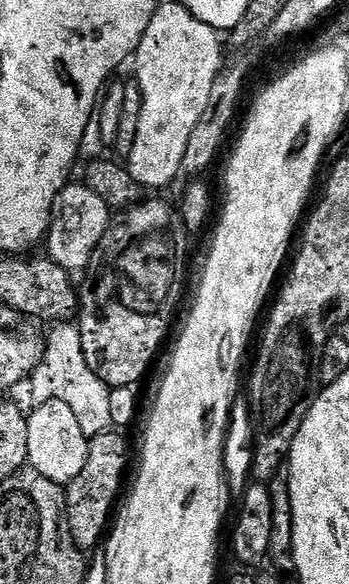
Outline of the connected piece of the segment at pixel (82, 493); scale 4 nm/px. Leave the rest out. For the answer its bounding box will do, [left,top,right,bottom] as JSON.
[65,431,127,551]

